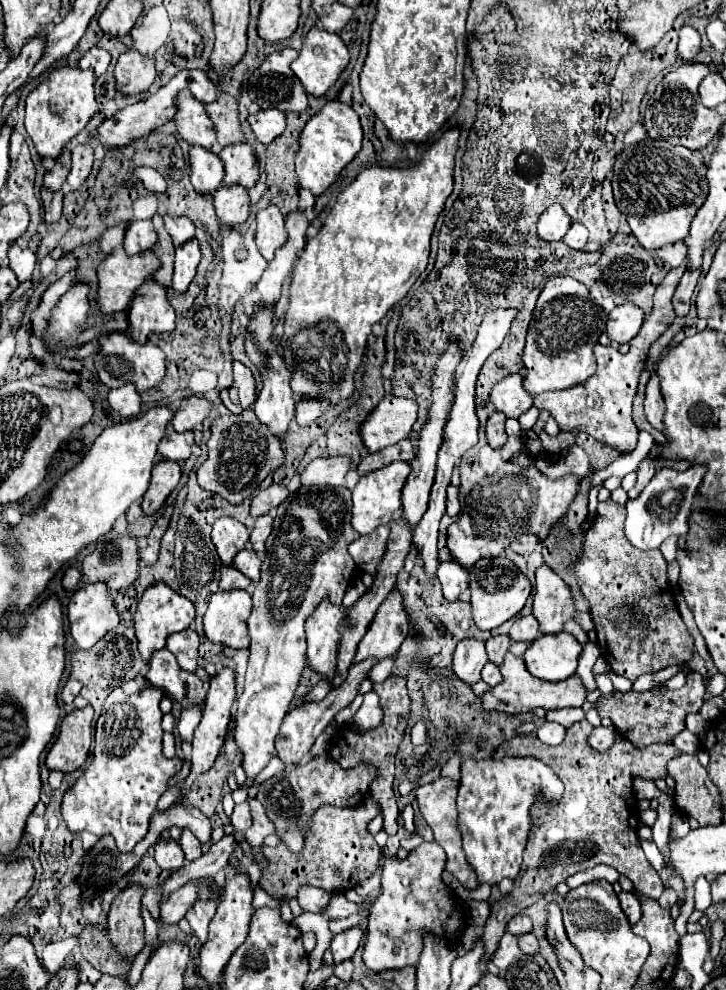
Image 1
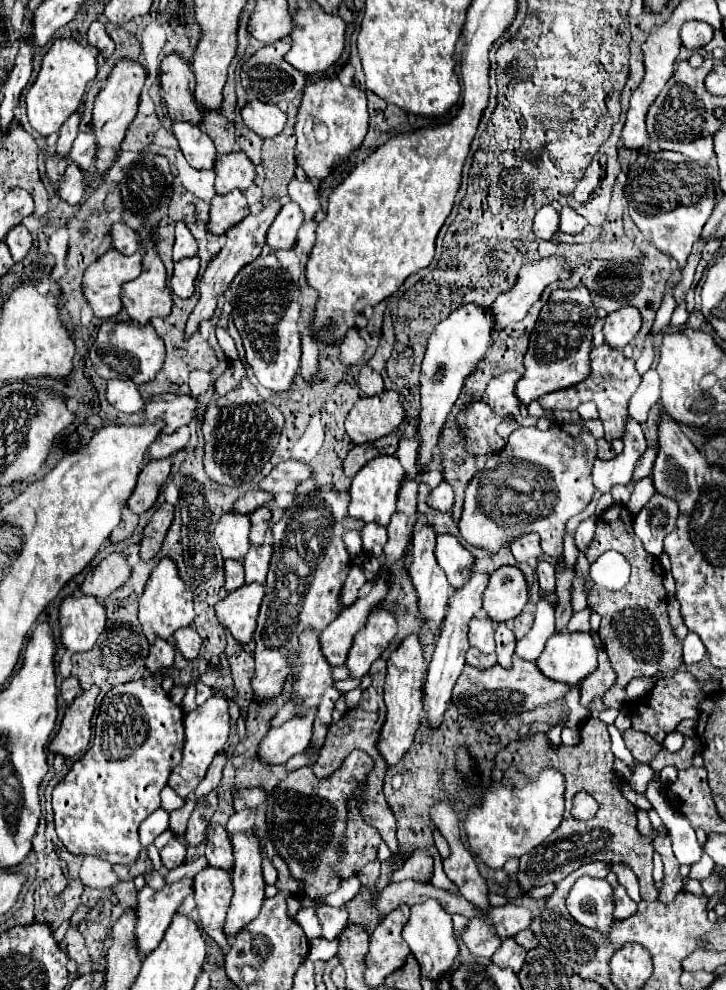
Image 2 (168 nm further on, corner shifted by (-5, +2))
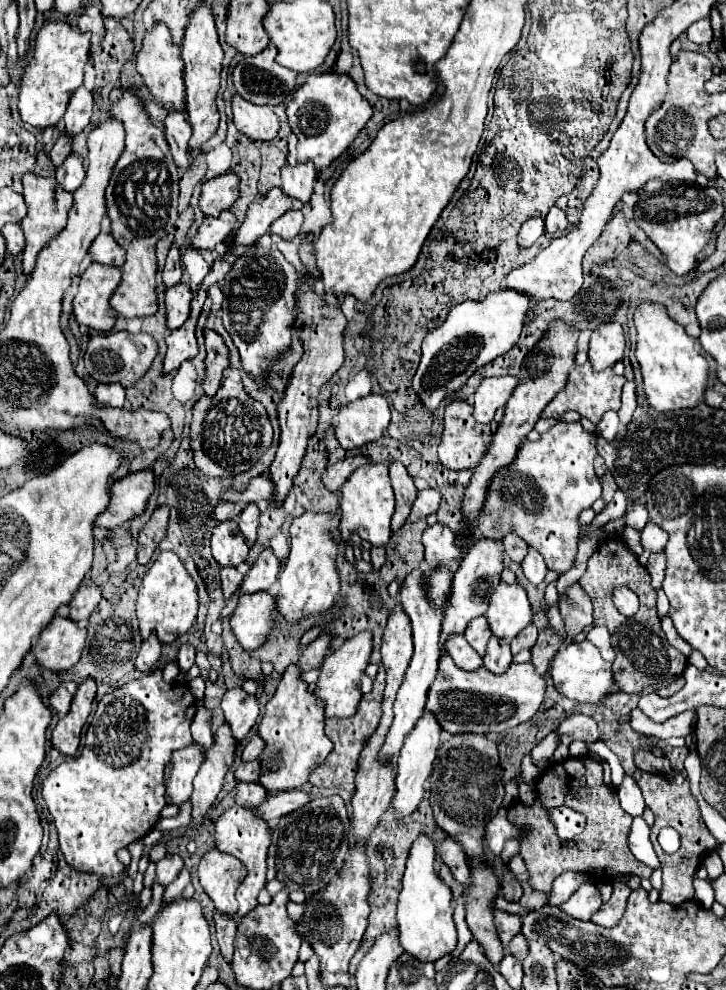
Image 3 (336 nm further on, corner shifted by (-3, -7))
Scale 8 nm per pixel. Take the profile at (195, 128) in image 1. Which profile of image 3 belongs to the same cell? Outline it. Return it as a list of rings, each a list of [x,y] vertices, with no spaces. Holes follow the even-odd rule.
[[[158,23],[152,31],[146,33],[144,45],[136,55],[136,69],[144,79],[144,85],[150,89],[154,99],[168,111],[186,113],[186,85],[184,85],[184,61],[180,57],[180,47],[172,43],[170,31],[164,23]]]

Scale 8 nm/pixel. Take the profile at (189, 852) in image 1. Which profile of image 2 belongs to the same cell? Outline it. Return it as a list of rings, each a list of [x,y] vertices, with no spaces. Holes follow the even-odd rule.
[[[212,790],[204,798],[196,800],[196,808],[190,814],[188,830],[186,830],[186,840],[188,840],[190,846],[200,846],[200,842],[204,840],[206,828],[210,824],[210,818],[216,812],[216,808],[218,808],[218,794],[216,794],[216,790]]]

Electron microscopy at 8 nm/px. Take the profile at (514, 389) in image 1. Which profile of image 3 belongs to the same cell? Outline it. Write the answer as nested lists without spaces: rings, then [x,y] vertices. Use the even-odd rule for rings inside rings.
[[[490,377],[484,379],[474,393],[474,417],[478,423],[492,423],[498,407],[504,407],[510,399],[518,377]]]

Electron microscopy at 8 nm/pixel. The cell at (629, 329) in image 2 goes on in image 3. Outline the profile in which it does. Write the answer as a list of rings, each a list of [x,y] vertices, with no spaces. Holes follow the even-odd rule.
[[[602,323],[590,339],[590,363],[596,371],[612,367],[616,361],[624,357],[626,339],[620,323]]]

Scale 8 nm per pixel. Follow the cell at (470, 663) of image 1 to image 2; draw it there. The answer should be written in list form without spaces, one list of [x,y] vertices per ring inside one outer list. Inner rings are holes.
[[[472,618],[468,632],[470,646],[488,654],[494,652],[494,622],[490,618]]]

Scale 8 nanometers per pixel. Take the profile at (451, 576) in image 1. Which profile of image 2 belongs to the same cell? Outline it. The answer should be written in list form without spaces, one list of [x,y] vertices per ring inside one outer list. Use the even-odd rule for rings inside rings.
[[[438,534],[438,536],[436,536],[436,552],[434,552],[434,554],[436,554],[438,566],[444,570],[444,574],[446,574],[446,578],[448,578],[448,582],[450,582],[452,588],[460,588],[462,584],[468,582],[468,578],[470,578],[468,568],[472,566],[474,556],[464,548],[464,544],[462,544],[456,536],[450,536],[450,534]]]

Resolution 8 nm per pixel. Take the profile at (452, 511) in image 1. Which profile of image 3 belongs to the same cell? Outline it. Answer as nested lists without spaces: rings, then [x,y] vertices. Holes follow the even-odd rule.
[[[424,489],[418,491],[418,499],[414,501],[412,507],[412,515],[408,521],[416,521],[416,519],[426,519],[430,513],[436,513],[440,509],[440,499],[442,495],[436,489]]]

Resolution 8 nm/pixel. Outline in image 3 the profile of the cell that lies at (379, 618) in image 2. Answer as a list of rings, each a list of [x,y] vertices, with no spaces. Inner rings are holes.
[[[362,631],[354,635],[352,639],[346,639],[342,647],[338,647],[334,653],[330,653],[320,669],[320,679],[316,687],[316,697],[326,703],[326,715],[328,717],[350,717],[356,713],[358,701],[362,697],[360,693],[360,681],[364,675],[364,669],[370,663],[372,653],[372,633]]]

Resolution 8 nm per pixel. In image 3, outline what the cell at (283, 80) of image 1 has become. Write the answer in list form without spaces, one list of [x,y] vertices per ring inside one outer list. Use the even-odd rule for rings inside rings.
[[[270,45],[266,47],[262,53],[258,55],[250,55],[250,57],[244,57],[232,71],[232,81],[234,81],[234,87],[238,91],[238,95],[254,105],[284,105],[286,101],[290,101],[290,97],[294,95],[296,91],[296,73],[286,69],[286,67],[280,67],[274,59],[276,59],[276,47]]]

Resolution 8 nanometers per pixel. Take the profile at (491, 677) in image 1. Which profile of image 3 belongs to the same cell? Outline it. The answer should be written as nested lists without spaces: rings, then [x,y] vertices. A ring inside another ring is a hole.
[[[450,637],[448,653],[454,659],[454,663],[460,669],[464,669],[464,671],[474,671],[474,669],[478,669],[478,667],[484,665],[482,657],[466,643],[464,637]]]

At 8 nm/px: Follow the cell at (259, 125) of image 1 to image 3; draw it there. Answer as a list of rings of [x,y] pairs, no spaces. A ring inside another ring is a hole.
[[[242,97],[232,99],[232,111],[234,111],[234,125],[238,131],[248,135],[252,141],[272,141],[278,133],[278,117],[270,107],[258,107],[250,105],[248,101],[242,101]]]

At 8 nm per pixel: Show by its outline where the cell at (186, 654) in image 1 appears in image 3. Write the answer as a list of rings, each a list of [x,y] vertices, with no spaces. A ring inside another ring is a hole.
[[[182,643],[180,653],[178,653],[178,665],[180,665],[180,669],[182,669],[182,671],[188,671],[188,669],[194,665],[194,657],[196,657],[194,645]]]

